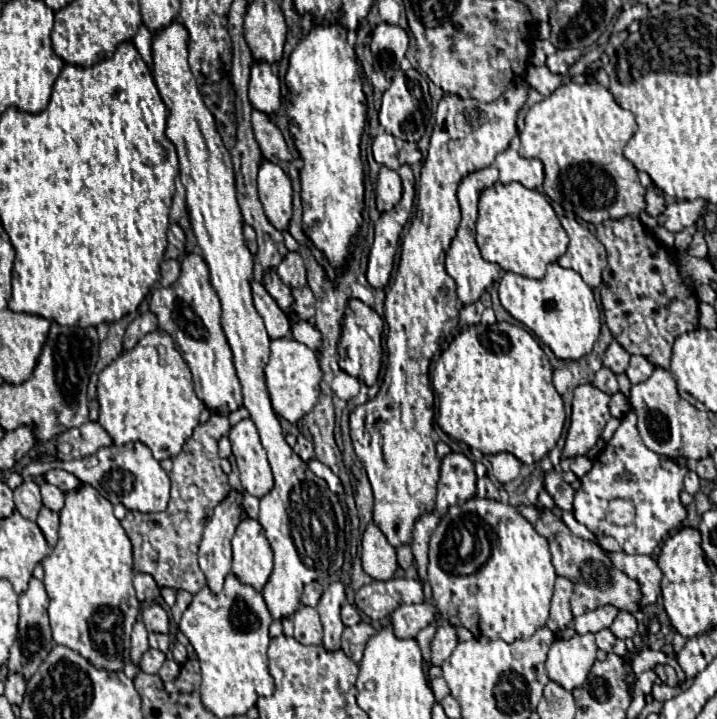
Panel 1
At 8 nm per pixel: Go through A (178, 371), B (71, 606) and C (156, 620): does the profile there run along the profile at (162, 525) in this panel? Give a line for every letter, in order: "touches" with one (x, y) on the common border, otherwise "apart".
A: touches (183, 444)
B: touches (131, 545)
C: apart

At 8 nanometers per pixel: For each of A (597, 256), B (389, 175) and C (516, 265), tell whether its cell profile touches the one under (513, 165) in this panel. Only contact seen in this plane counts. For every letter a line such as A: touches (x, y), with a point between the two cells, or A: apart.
A: apart
B: apart
C: touches (521, 185)

